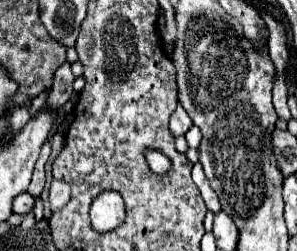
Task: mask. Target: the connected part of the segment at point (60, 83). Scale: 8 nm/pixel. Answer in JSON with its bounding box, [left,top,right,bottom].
[47,61,73,107]

